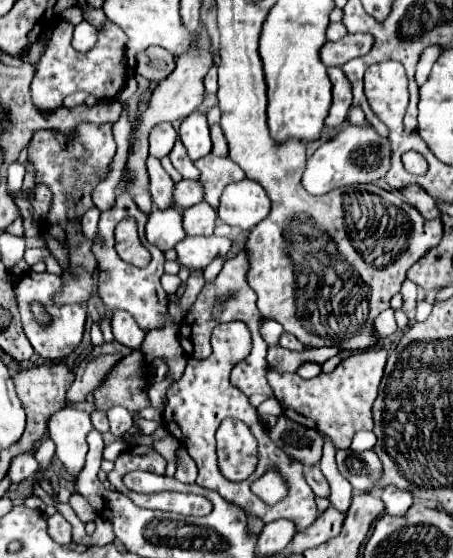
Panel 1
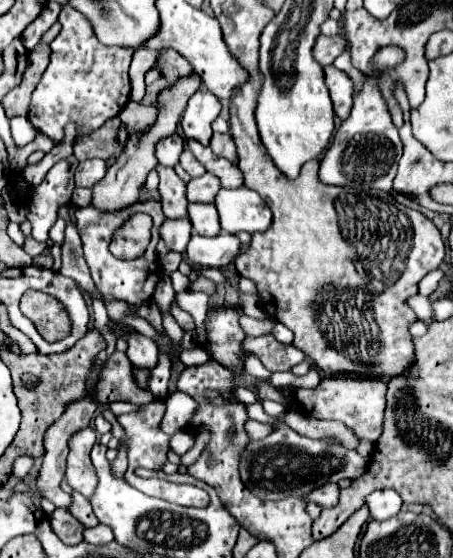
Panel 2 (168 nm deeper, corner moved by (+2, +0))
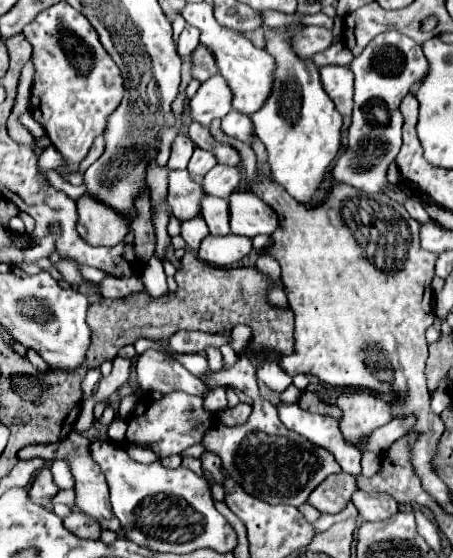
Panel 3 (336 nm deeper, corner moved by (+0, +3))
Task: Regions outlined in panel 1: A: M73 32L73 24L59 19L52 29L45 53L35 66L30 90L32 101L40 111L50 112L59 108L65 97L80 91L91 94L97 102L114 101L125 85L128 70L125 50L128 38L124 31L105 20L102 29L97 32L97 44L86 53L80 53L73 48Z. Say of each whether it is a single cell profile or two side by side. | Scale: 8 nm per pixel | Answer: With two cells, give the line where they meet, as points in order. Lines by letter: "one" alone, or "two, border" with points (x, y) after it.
A: one

